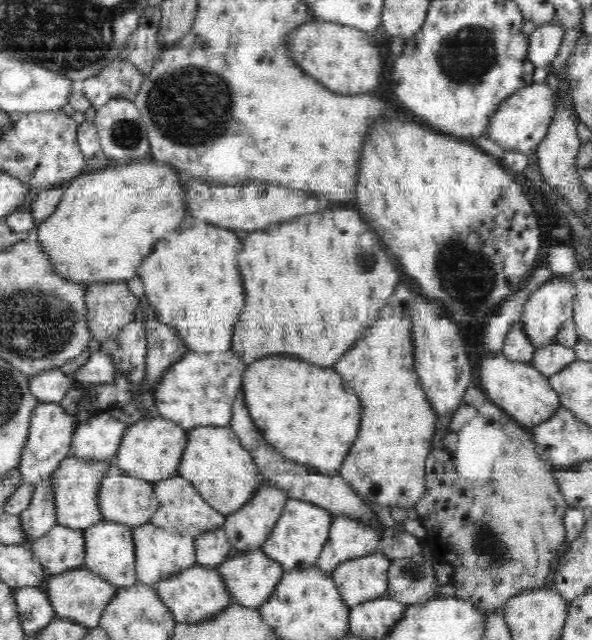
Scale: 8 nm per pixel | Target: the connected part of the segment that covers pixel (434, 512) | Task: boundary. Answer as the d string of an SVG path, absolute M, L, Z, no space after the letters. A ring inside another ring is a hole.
M471 382L466 387L462 403L454 411L449 424L450 427L446 435L442 437L438 445L431 447L425 461L426 489L415 505L417 520L427 529L425 542L450 551L458 559L466 559L466 561L446 561L446 563L450 563L454 567L454 581L452 583L454 583L455 595L458 595L464 601L472 601L475 606L485 611L498 612L511 597L517 596L522 591L534 590L534 587L544 587L544 583L546 583L546 579L548 579L548 575L552 571L552 561L554 559L558 561L563 556L562 551L560 551L560 547L564 545L564 539L566 539L563 519L569 505L561 494L561 489L557 486L557 480L553 474L556 468L546 459L542 450L533 440L533 436L528 433L528 428L522 427L494 402L490 401L478 385L476 387Z

